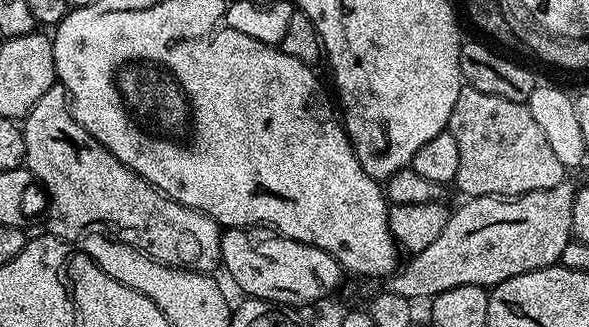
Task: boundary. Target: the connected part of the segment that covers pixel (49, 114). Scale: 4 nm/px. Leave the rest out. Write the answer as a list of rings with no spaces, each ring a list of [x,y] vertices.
[[[60,82],[53,84],[51,90],[47,90],[47,94],[35,102],[24,118],[23,131],[27,142],[24,167],[41,183],[47,197],[48,235],[69,242],[80,241],[90,230],[104,230],[112,239],[146,252],[160,264],[183,268],[187,272],[216,273],[216,268],[221,264],[222,225],[205,212],[175,202],[154,184],[147,183],[139,173],[116,160],[98,140],[91,138],[91,134],[87,134],[87,130],[75,122],[65,87]]]

